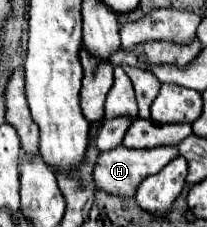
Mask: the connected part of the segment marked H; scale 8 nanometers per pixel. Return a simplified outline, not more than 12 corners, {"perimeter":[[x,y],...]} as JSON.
{"perimeter":[[177,147],[117,149],[97,157],[99,191],[129,199]]}

